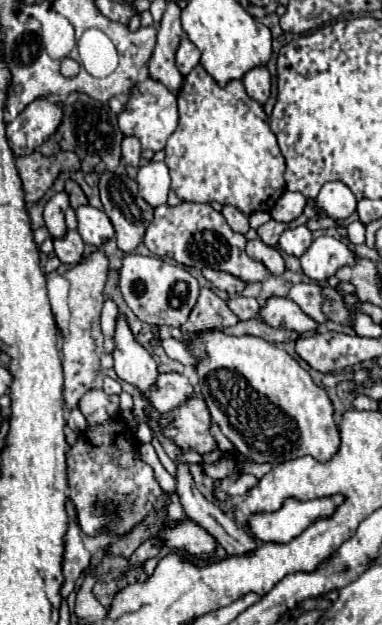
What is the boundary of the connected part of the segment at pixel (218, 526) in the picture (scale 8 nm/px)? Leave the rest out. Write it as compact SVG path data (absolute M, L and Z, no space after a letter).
M180 452L180 458L178 458L178 476L176 476L176 492L178 492L178 496L180 496L180 502L182 502L182 506L184 506L184 512L186 512L186 514L192 514L192 518L196 518L196 522L200 522L200 526L204 526L210 534L216 534L216 540L220 542L220 546L222 546L230 556L232 556L232 554L234 554L234 556L242 556L242 554L254 552L256 546L258 546L258 542L252 540L252 538L248 538L246 530L236 524L236 520L232 518L232 514L222 512L214 502L208 502L208 500L196 490L188 466L190 466L190 464L198 464L198 462L202 462L202 456L200 456L200 454L196 454L196 452Z

